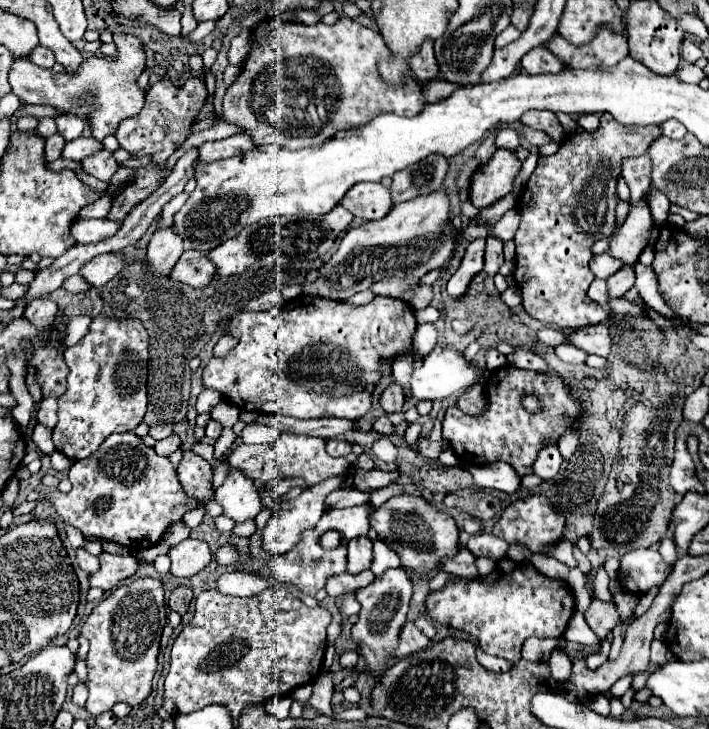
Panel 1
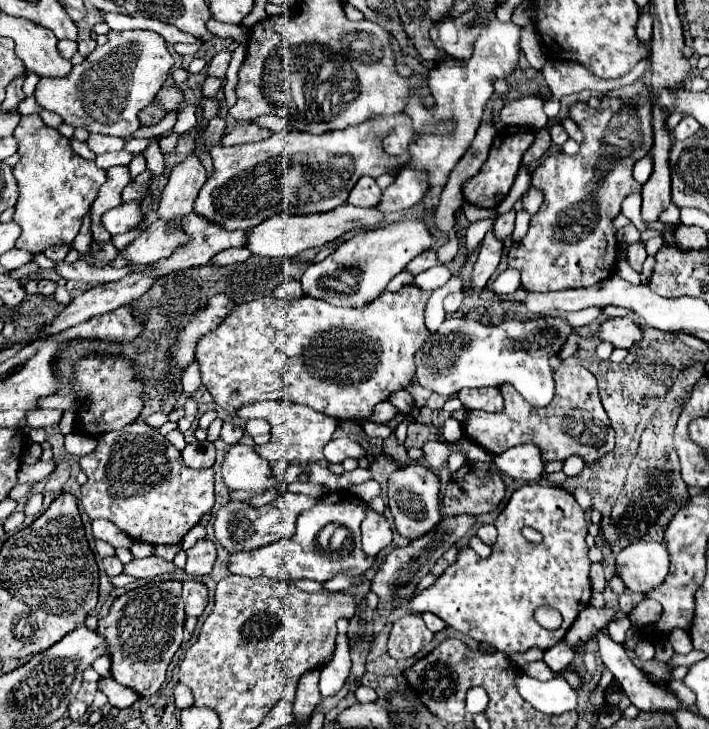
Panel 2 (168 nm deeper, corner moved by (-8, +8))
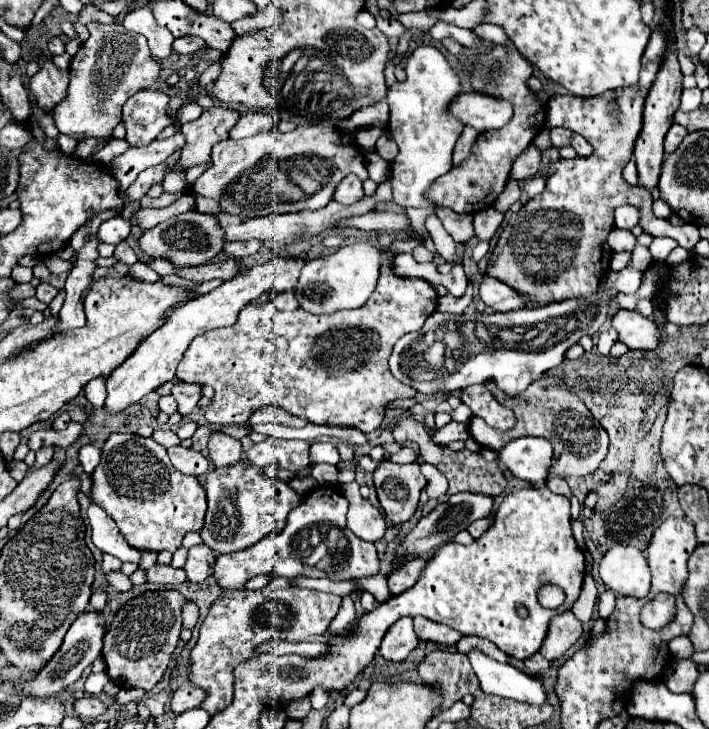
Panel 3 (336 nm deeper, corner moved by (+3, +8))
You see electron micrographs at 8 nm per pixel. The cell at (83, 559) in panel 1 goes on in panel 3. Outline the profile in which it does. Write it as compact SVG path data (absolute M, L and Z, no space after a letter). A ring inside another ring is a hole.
M108 572L106 578L108 578L108 584L118 592L128 592L134 586L132 580L128 576L124 576L122 572Z

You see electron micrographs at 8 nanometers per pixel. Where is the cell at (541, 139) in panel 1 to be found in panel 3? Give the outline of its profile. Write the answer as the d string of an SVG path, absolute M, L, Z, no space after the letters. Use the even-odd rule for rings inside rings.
M552 128L552 144L554 144L556 148L568 146L572 134L574 134L574 132L568 130L568 128Z

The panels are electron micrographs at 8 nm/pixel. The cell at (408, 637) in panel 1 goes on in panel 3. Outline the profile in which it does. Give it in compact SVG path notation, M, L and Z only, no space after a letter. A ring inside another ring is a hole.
M400 618L390 626L386 636L382 638L380 644L380 654L386 660L400 662L404 660L414 648L418 646L418 638L412 630L412 618Z

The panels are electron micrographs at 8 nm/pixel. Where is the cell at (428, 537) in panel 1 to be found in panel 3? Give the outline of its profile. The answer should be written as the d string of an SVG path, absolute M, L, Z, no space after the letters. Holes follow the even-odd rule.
M382 460L374 470L374 486L388 522L402 524L416 512L426 480L420 472L420 464L400 466Z

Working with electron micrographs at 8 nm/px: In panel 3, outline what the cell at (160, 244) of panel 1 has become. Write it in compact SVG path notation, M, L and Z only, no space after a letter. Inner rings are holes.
M212 106L204 110L200 118L182 124L180 130L186 136L186 146L182 150L180 164L184 166L184 170L208 162L212 146L228 138L228 132L238 122L238 118L240 118L238 110Z

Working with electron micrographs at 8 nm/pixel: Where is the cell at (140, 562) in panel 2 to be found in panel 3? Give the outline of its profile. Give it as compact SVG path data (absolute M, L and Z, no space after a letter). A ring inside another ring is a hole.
M152 566L148 570L148 582L160 582L160 584L182 584L186 582L184 570L174 570L172 566Z

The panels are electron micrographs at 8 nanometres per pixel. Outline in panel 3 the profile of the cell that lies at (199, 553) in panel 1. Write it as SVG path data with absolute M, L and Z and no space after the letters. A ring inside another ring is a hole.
M200 544L200 546L190 548L184 570L188 574L188 580L198 584L198 582L204 582L212 574L214 564L216 564L216 552L212 548L208 548L206 544Z

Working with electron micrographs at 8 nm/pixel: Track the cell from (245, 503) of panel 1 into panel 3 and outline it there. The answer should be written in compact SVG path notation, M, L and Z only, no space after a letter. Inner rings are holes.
M214 430L210 434L208 450L210 450L210 458L212 458L214 466L232 466L242 460L240 440L234 440L232 436L226 436L218 430Z

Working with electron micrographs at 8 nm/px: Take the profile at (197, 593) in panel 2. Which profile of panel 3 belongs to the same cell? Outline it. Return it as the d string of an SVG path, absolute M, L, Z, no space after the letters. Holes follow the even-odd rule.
M186 602L184 610L182 610L182 620L184 620L184 628L194 628L198 622L198 606L194 602Z

